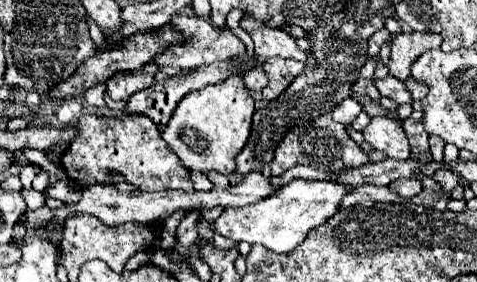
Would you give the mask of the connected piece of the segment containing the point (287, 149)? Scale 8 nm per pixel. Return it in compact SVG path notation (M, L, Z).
M321 116L301 126L295 126L285 134L283 142L277 146L275 156L271 160L271 170L273 170L273 176L279 176L295 164L309 164L323 172L335 172L345 166L361 166L365 162L369 162L367 154L349 138L349 134L345 132L345 126L335 122L331 116Z

